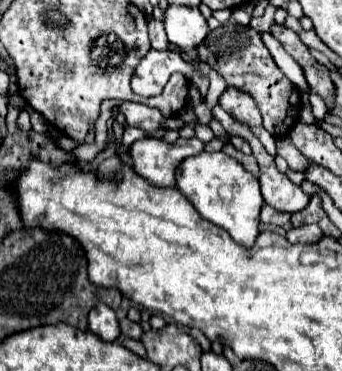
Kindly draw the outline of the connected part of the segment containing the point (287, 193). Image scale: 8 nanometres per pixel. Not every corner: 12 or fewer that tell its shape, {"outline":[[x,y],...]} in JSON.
{"outline":[[218,104],[212,116],[242,136],[260,166],[264,202],[280,212],[300,212],[310,196],[282,172],[248,126]]}

